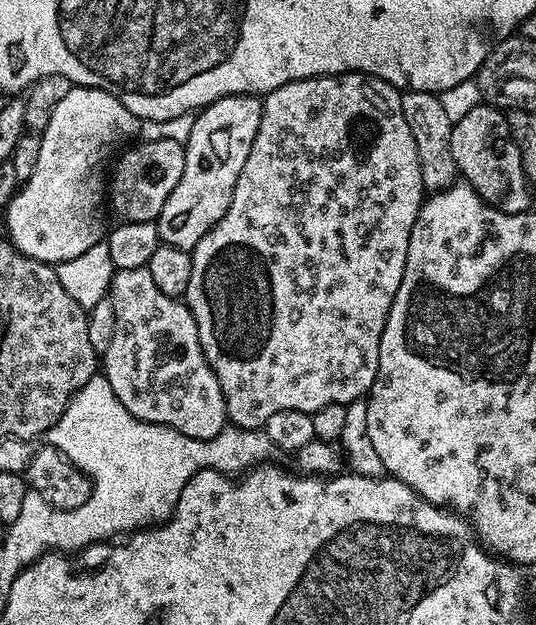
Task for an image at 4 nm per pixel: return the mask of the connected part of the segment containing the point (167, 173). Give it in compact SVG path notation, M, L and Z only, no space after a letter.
M170 139L141 140L136 144L128 147L133 149L125 148L119 154L120 162L113 173L111 170L110 209L117 213L117 218L126 221L155 221L166 199L170 199L170 191L174 191L178 179L182 179L184 145Z

